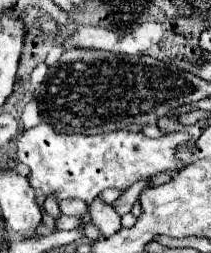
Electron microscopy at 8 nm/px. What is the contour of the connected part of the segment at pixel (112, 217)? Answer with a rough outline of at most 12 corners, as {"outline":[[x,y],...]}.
{"outline":[[95,199],[91,223],[109,237],[121,229],[113,205]]}

